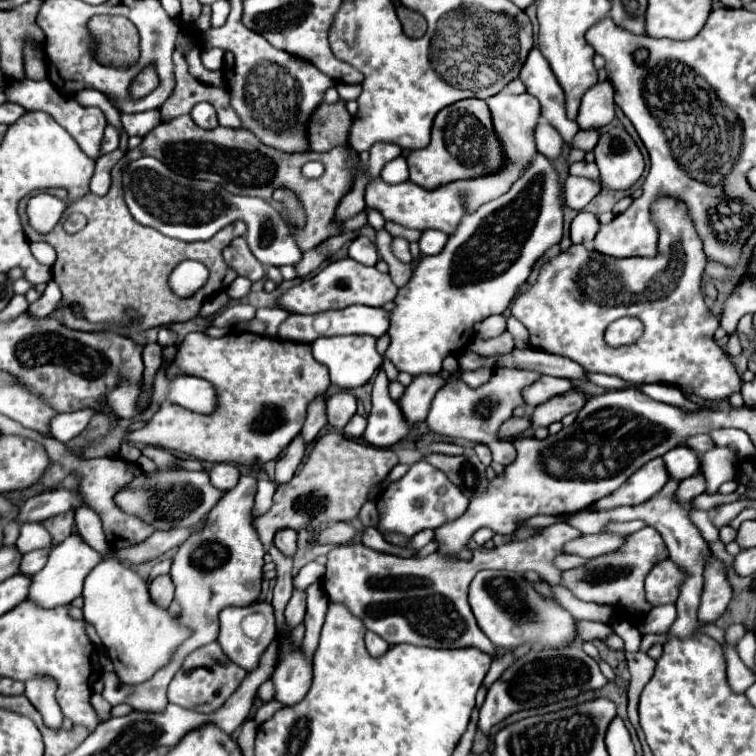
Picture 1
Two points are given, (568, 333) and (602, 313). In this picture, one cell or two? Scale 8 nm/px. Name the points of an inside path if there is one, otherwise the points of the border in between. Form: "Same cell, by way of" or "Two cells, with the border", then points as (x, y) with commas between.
Same cell, by way of (571, 333)

